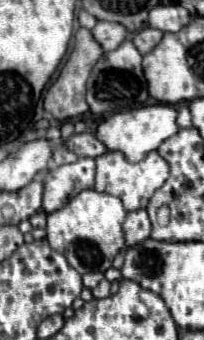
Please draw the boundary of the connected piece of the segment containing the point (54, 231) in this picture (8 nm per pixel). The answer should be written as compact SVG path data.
M87 188L79 192L75 198L71 198L61 210L47 216L47 240L51 248L61 252L79 274L105 272L107 268L111 268L113 258L125 246L123 236L125 216L127 212L119 198Z

